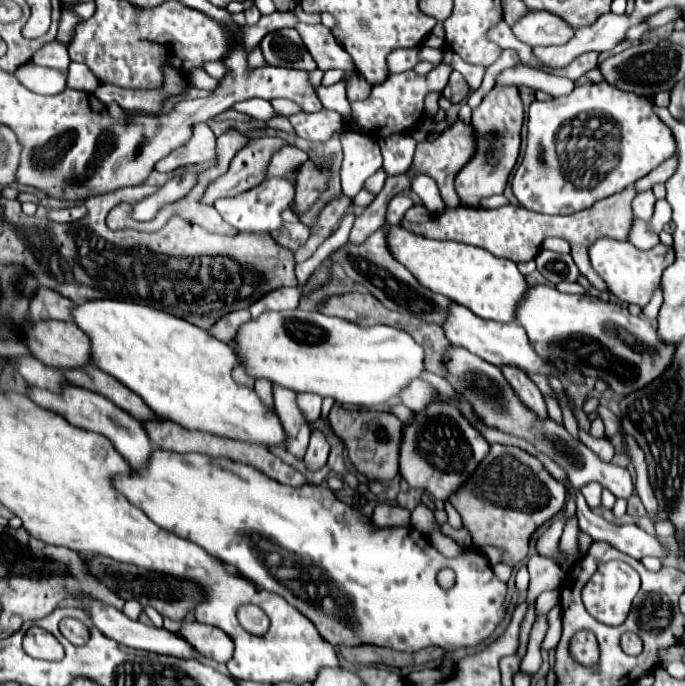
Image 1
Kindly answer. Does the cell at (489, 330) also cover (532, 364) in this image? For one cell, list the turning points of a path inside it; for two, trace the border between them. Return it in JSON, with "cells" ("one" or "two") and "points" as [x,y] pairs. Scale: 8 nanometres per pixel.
{"cells":"one","points":[[507,348]]}

